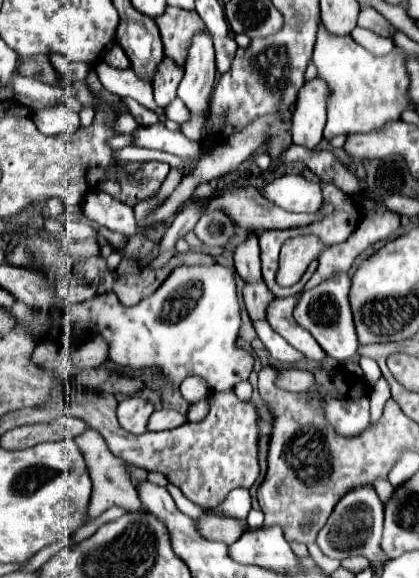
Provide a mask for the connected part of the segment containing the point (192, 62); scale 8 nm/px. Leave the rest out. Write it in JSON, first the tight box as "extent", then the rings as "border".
{"extent":[178,30,216,116],"border":[[[206,30],[194,34],[188,48],[184,78],[178,86],[178,96],[184,100],[190,112],[208,116],[208,102],[216,80],[216,50]]]}

